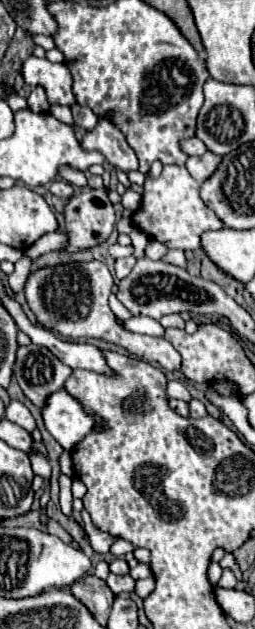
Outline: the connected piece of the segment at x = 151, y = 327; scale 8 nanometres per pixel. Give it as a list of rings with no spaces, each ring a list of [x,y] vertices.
[[[133,316],[133,318],[125,320],[123,326],[125,326],[125,330],[129,330],[129,332],[149,334],[149,336],[163,336],[163,332],[165,332],[165,328],[163,328],[157,320],[153,320],[153,318],[135,318],[135,316]]]

